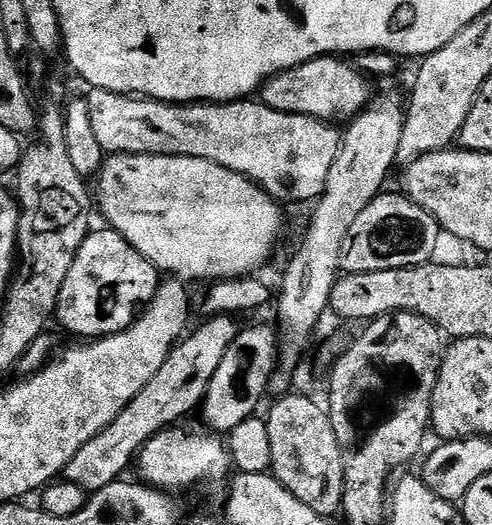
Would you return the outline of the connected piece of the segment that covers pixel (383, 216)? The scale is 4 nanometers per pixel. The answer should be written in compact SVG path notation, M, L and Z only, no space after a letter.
M403 193L377 195L355 217L351 229L343 237L343 249L341 250L341 271L344 274L351 273L379 273L383 269L407 269L418 267L430 262L437 251L437 246L443 240L443 232L440 225L415 201L411 201Z

